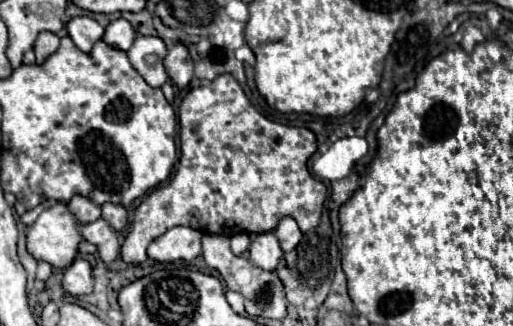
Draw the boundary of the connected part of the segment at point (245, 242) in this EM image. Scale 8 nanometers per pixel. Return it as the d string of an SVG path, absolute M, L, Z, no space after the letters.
M237 233L237 235L231 237L230 241L231 249L235 255L243 255L249 249L249 243L251 243L251 239L249 239L247 233Z

